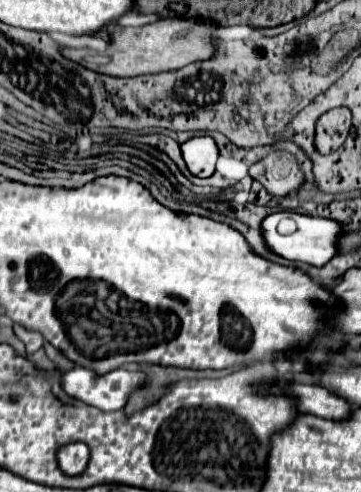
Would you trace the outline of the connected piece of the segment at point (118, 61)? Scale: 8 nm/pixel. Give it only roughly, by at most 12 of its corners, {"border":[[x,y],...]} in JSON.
{"border":[[193,19],[115,25],[103,53],[61,47],[111,77],[175,71],[213,55]]}

